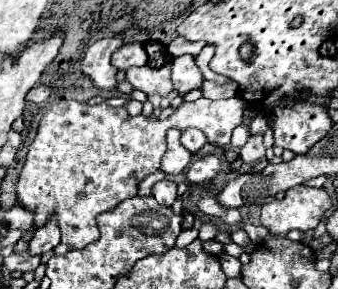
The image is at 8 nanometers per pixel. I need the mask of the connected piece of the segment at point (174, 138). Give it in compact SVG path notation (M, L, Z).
M173 129L171 133L167 133L167 151L163 155L161 169L165 173L169 173L169 175L183 173L189 167L191 159L193 159L193 155L181 145L179 137L181 137L181 131L177 131L177 129Z

